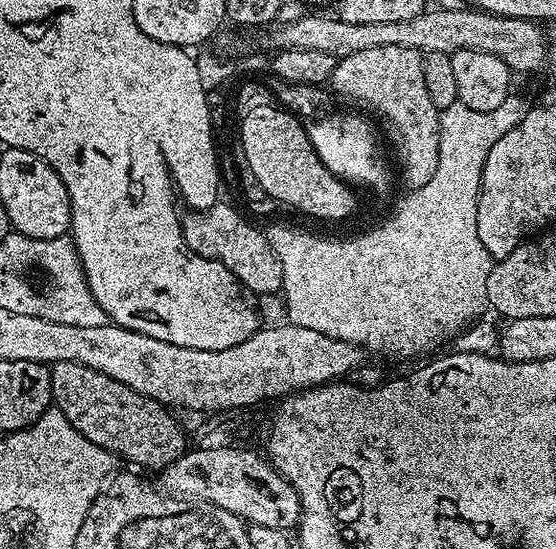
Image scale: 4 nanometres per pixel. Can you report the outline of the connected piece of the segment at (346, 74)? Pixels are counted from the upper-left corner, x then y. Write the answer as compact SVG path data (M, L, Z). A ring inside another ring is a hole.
M388 46L367 48L364 52L355 52L355 56L339 58L327 86L351 105L358 106L358 111L377 117L376 125L383 138L385 133L388 149L391 154L393 149L410 191L418 190L435 176L435 168L439 168L441 116L435 104L431 104L427 83L423 80L423 58L418 51Z

